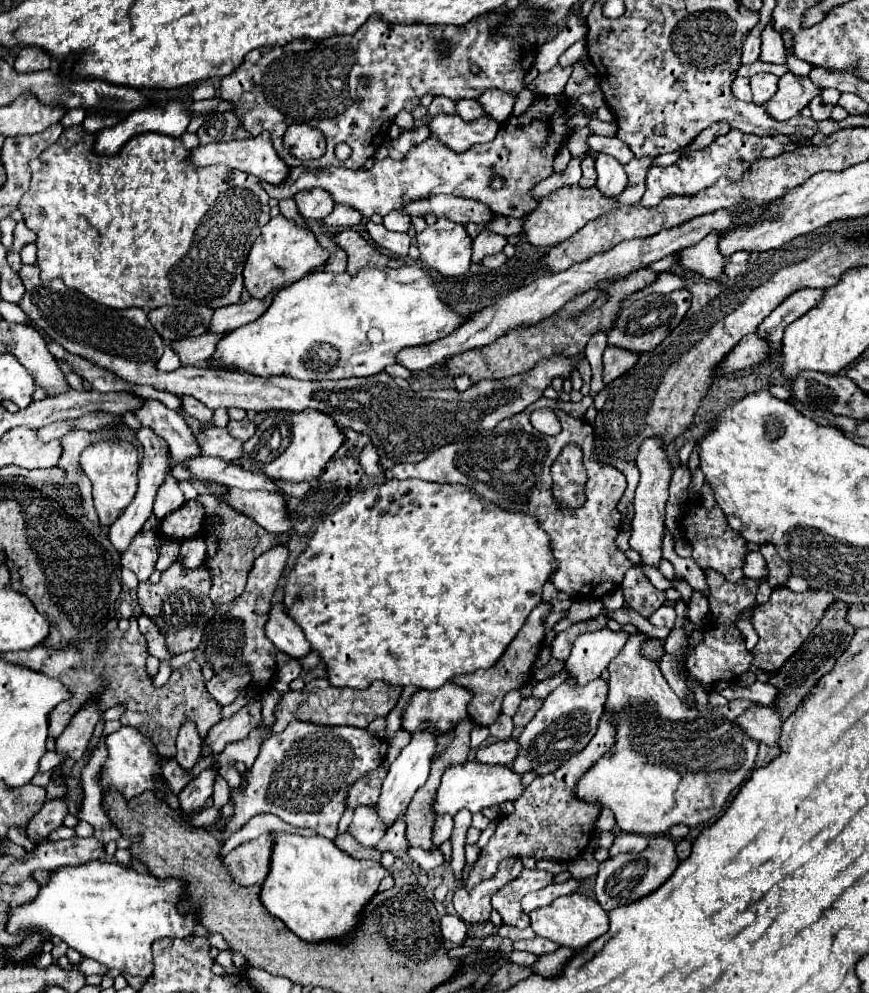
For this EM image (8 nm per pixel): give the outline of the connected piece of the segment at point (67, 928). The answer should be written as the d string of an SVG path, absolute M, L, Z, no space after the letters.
M94 861L84 867L60 867L50 875L50 881L42 885L38 897L22 907L10 911L8 931L18 933L30 927L48 929L54 937L68 943L68 947L76 949L80 955L90 957L108 967L120 969L128 975L148 977L152 971L152 943L162 937L190 937L194 935L196 915L182 915L178 911L178 903L182 901L184 883L182 879L158 879L150 873L138 873L130 867L124 867L114 861Z

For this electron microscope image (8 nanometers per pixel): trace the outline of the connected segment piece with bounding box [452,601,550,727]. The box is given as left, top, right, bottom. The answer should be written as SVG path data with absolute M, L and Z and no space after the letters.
M540 603L530 615L526 625L522 627L522 631L514 637L514 643L510 643L510 647L506 649L506 655L502 655L502 659L498 661L498 667L490 667L490 671L476 671L474 675L456 675L456 679L452 679L452 683L456 683L458 687L464 687L472 693L472 701L468 703L466 711L468 717L482 727L490 727L498 715L500 715L500 705L502 699L508 691L512 689L520 689L524 683L528 683L528 679L532 677L532 665L534 659L538 657L542 643L544 643L544 619L550 615L550 605L548 603Z

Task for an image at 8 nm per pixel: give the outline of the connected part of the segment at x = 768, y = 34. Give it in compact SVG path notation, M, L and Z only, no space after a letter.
M770 21L762 31L762 55L760 55L760 59L768 61L768 63L784 63L786 61L784 55L786 55L786 51L784 51L782 37L774 29L774 23Z

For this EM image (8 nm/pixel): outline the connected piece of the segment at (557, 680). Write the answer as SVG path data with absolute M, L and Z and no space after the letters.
M562 669L556 677L550 677L550 679L546 679L546 681L540 681L540 683L536 683L534 687L532 687L532 695L534 697L540 697L540 699L546 699L550 693L552 693L552 689L556 689L560 683L564 683L568 679L568 675L566 675L566 671Z

